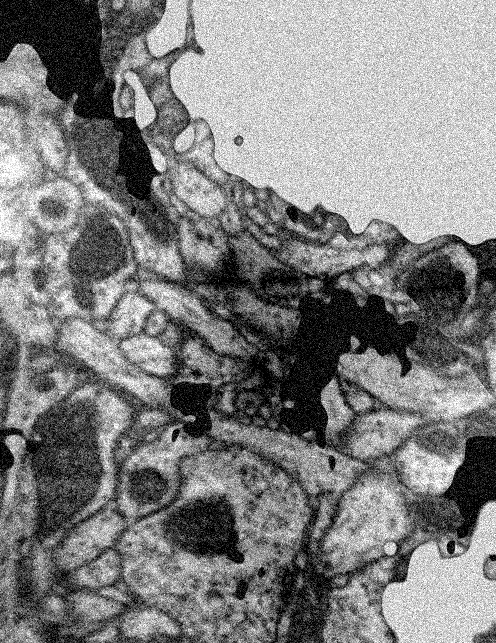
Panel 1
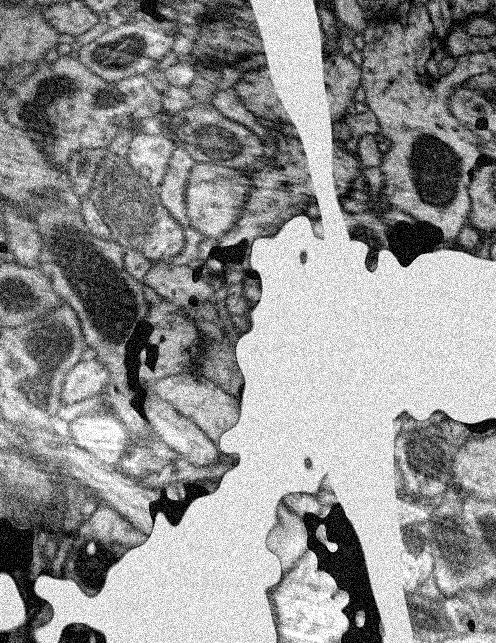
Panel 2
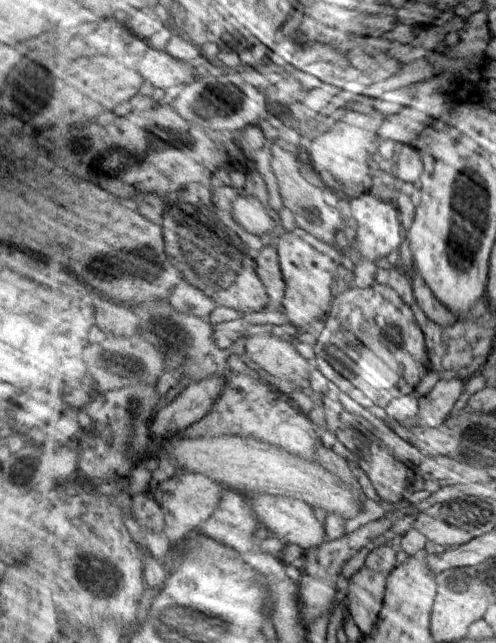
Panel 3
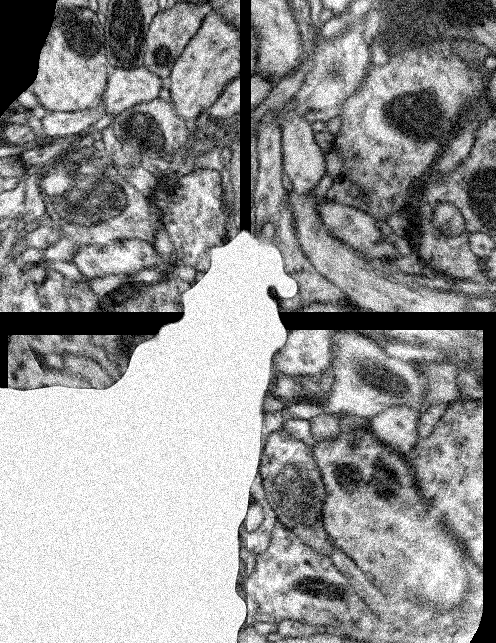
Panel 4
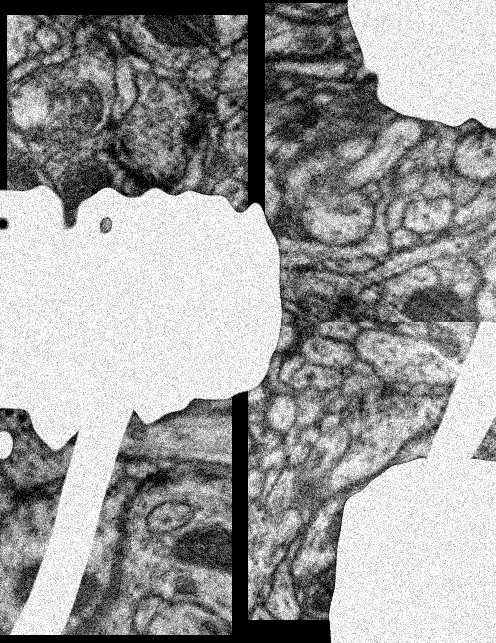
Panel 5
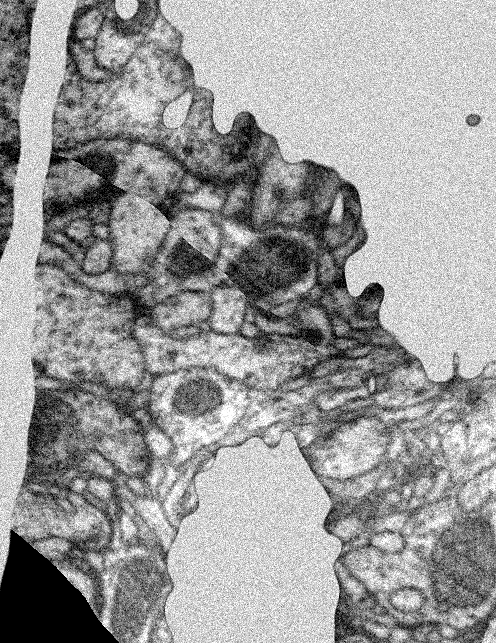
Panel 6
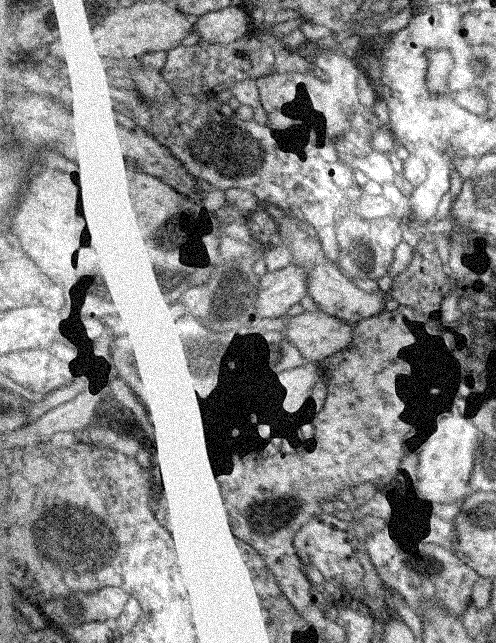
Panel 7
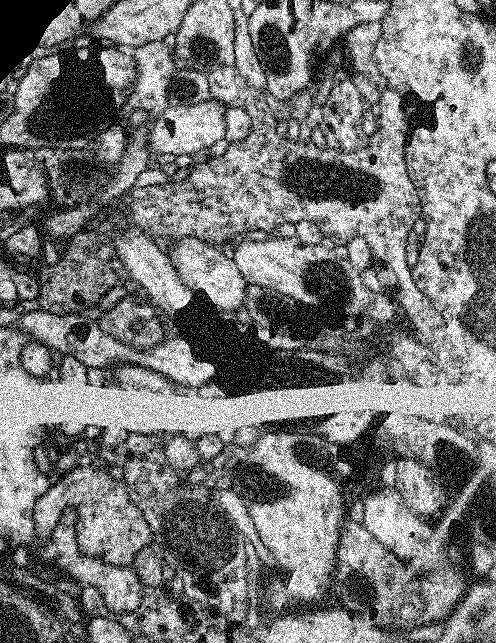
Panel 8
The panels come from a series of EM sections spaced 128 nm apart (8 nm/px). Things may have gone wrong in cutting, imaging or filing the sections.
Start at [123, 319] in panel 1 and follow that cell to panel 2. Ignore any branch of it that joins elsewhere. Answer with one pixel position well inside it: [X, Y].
[85, 381]

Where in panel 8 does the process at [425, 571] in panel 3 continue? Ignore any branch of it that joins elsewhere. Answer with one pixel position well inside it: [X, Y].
[183, 129]

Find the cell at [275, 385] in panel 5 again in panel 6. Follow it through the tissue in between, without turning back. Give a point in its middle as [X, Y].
[344, 526]

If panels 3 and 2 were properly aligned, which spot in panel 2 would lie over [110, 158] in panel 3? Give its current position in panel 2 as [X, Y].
[34, 104]

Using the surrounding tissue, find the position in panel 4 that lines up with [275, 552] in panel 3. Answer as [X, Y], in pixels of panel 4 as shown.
[336, 150]

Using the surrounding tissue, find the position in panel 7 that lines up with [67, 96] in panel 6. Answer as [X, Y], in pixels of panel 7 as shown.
[155, 607]

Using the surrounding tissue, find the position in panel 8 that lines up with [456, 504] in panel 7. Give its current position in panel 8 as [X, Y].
[225, 83]

